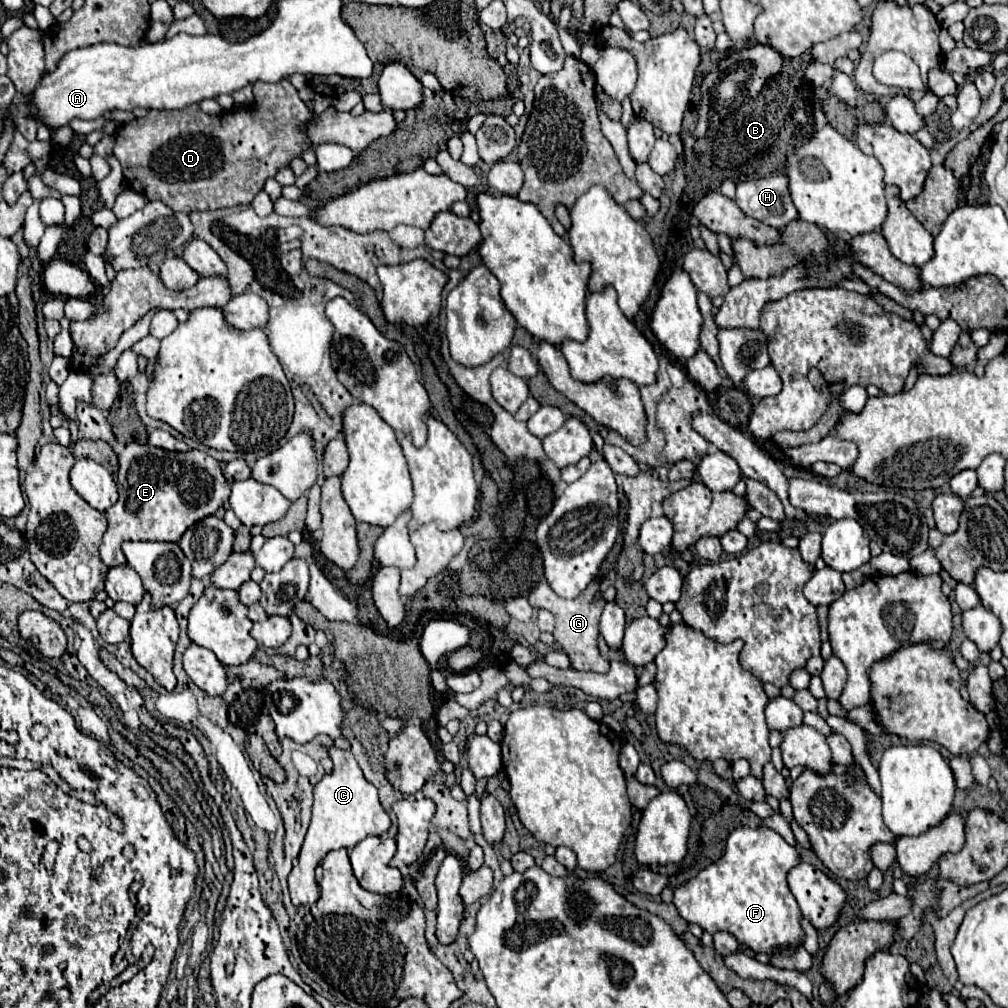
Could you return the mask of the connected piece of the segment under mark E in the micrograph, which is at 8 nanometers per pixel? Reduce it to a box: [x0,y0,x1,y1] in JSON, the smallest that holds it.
[101,443,231,567]

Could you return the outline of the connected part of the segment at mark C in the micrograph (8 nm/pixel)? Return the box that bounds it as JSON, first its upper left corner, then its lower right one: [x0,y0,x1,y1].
[289,747,391,905]

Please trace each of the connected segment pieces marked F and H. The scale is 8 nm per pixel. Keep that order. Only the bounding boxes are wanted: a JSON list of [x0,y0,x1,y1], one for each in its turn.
[[673,827,805,955],[735,173,799,229]]

